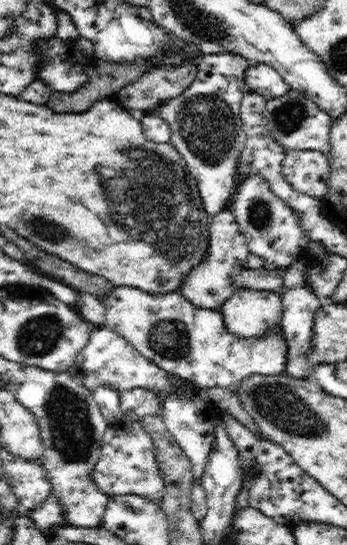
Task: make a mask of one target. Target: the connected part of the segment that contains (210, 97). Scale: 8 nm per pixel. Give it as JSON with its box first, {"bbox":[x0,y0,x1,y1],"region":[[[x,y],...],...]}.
{"bbox":[152,50,252,219],"region":[[[234,50],[206,54],[198,61],[197,76],[189,88],[152,111],[170,126],[170,143],[183,157],[188,172],[195,179],[210,219],[227,208],[226,203],[238,185],[237,159],[246,141],[239,113],[242,98],[251,91],[245,82],[245,69],[252,64],[249,58]]]}

